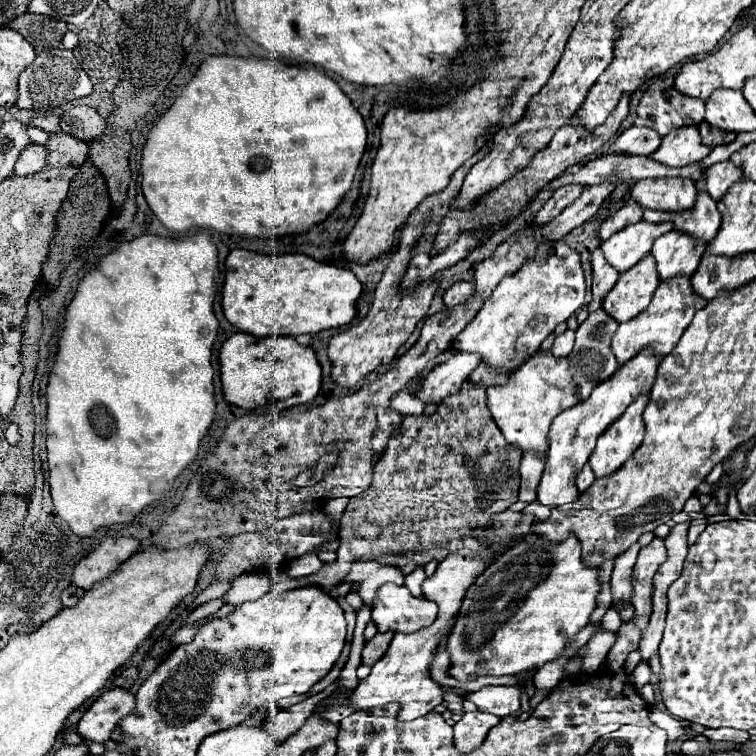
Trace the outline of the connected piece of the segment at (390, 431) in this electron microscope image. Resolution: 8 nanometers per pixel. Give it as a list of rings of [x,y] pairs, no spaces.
[[[383,407],[377,409],[377,429],[375,429],[373,441],[371,441],[375,457],[381,457],[385,453],[385,449],[387,449],[389,439],[399,435],[403,417],[405,415],[395,411],[395,409],[383,409]]]

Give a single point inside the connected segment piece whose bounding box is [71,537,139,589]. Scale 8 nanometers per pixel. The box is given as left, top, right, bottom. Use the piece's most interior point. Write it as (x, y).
(112, 551)

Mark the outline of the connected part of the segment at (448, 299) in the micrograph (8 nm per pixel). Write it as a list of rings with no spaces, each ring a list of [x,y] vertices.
[[[455,283],[445,291],[443,303],[445,307],[455,307],[459,303],[465,303],[473,295],[473,291],[475,291],[473,283]]]

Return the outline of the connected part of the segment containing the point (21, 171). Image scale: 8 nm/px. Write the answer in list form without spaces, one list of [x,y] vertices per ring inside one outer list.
[[[29,143],[17,163],[15,163],[15,169],[13,169],[13,175],[29,175],[29,173],[37,173],[45,167],[47,163],[47,155],[45,155],[45,147],[43,145],[35,145],[35,143]]]

